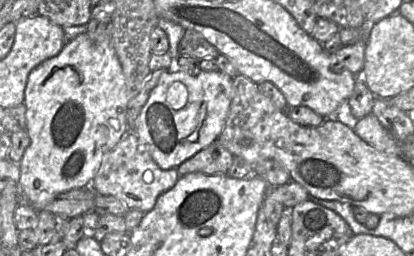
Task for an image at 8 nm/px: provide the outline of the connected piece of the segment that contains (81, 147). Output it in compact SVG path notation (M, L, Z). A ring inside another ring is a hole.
M87 32L79 34L67 41L58 55L34 68L28 76L23 102L29 145L20 161L22 203L29 203L39 211L61 193L90 186L101 167L103 156L128 131L128 103L125 76L108 34L102 42L94 42Z

